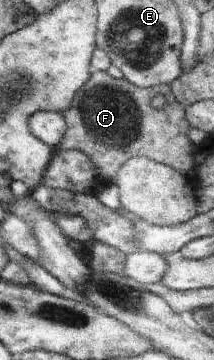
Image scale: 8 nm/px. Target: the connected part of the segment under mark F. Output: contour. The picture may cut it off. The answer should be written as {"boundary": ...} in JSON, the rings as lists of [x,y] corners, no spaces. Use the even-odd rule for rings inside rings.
{"boundary":[[[107,71],[92,73],[72,100],[71,106],[63,112],[66,131],[55,151],[85,152],[103,178],[115,176],[115,172],[127,160],[135,157],[148,158],[170,166],[181,174],[187,174],[189,168],[195,168],[193,158],[189,162],[189,124],[185,120],[181,103],[171,90],[170,85],[155,85],[144,89],[125,78],[114,79]],[[158,94],[163,94],[166,100],[161,108],[151,105],[151,100]],[[125,144],[129,144],[129,148]]]}

